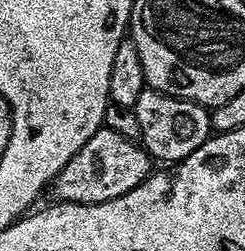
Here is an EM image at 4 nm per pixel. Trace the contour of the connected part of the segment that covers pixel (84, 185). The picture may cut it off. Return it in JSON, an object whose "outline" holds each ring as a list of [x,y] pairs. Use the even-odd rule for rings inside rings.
{"outline":[[[101,127],[99,131],[62,167],[60,174],[50,186],[57,202],[69,201],[79,205],[93,205],[110,199],[118,199],[118,195],[126,195],[126,191],[134,191],[153,172],[154,161],[148,156],[143,144],[123,137],[116,129]]]}

